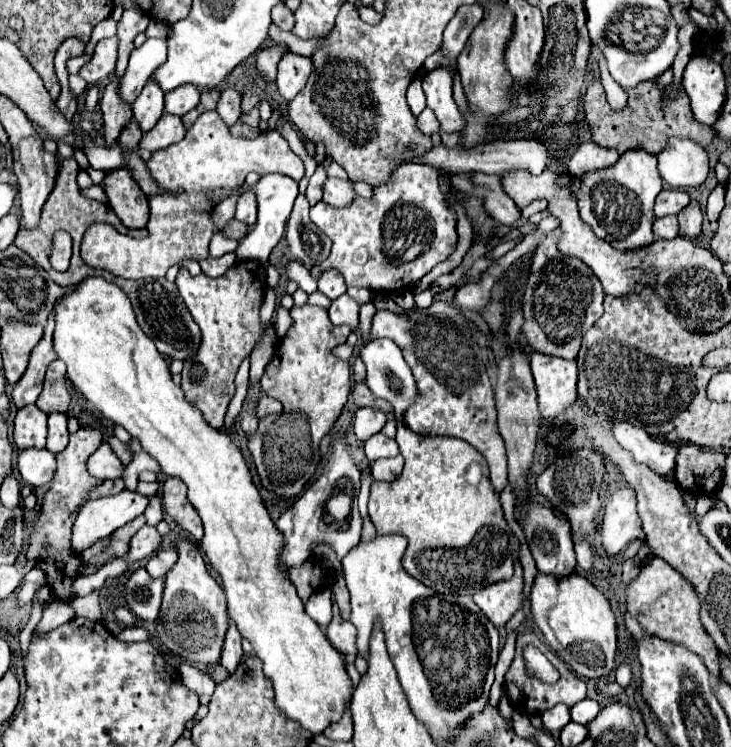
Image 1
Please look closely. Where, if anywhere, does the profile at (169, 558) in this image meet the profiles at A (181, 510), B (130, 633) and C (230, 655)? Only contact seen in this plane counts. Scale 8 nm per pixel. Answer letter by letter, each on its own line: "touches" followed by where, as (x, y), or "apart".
A: apart
B: apart
C: apart

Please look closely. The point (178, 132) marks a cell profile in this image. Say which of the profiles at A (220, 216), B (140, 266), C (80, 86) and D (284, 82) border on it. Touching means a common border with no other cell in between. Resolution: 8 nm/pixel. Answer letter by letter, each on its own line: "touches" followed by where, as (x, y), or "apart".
A: apart
B: touches (172, 143)
C: apart
D: apart

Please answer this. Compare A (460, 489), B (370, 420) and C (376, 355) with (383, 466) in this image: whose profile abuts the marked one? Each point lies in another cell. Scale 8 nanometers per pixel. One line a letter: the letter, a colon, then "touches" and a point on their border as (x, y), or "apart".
A: touches (400, 473)
B: apart
C: apart

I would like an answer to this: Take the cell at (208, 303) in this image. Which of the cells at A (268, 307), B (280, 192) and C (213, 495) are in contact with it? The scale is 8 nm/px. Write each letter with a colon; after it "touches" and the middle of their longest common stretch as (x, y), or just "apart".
A: touches (260, 307)
B: touches (250, 260)
C: touches (198, 410)

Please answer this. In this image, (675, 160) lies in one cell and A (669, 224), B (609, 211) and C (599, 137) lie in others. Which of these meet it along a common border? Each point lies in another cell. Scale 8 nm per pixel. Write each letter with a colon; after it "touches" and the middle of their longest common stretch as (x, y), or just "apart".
A: apart
B: touches (658, 171)
C: touches (681, 137)

